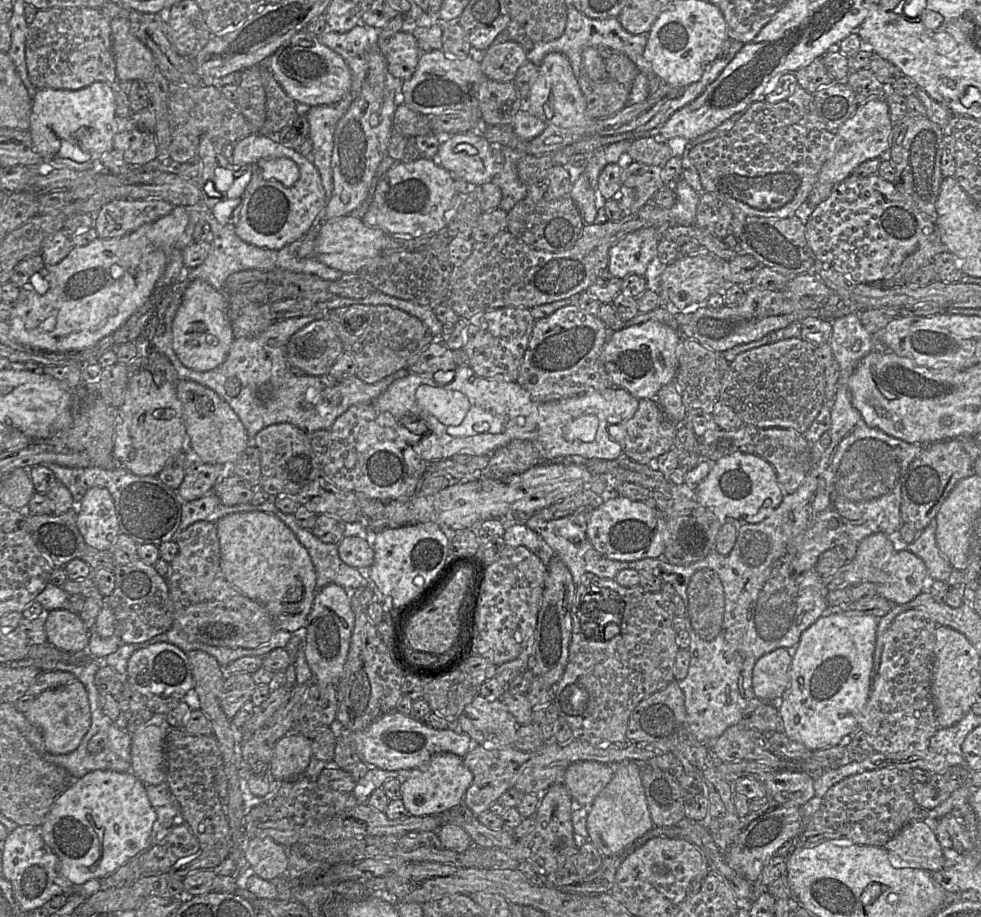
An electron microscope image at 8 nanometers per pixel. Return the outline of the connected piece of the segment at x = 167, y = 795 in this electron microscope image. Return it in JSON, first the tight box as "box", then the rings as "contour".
{"box":[145,781,180,829],"contour":[[[164,781],[158,785],[145,785],[145,787],[149,801],[157,814],[157,819],[154,824],[158,822],[164,828],[170,829],[177,821],[180,820],[180,807],[174,798],[168,783]]]}

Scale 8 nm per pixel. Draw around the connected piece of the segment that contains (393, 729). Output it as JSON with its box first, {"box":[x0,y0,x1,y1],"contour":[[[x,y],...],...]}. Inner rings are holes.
{"box":[346,710,471,771],"contour":[[[396,710],[374,720],[366,729],[358,732],[346,732],[353,742],[359,760],[368,766],[387,771],[413,770],[426,765],[433,755],[453,753],[463,758],[469,752],[471,738],[458,730],[456,721],[448,729],[434,729],[423,721],[404,715]]]}

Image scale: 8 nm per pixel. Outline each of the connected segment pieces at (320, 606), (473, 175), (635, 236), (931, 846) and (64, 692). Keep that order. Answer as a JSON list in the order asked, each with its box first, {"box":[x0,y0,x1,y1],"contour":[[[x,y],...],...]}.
[{"box":[304,583,354,685],"contour":[[[334,583],[317,590],[306,619],[304,654],[313,678],[319,685],[338,685],[350,646],[354,613],[346,590]]]},{"box":[433,130,497,186],"contour":[[[476,130],[443,137],[433,159],[471,186],[492,182],[497,174],[494,146]]]},{"box":[607,227,661,280],"contour":[[[655,227],[641,228],[621,238],[609,249],[607,270],[615,277],[623,280],[630,274],[644,276],[650,261],[656,256],[661,240],[661,230]]]},{"box":[884,820,944,872],"contour":[[[923,820],[905,825],[884,847],[891,855],[891,865],[897,869],[937,872],[944,866],[943,852],[936,835]]]},{"box":[24,680,91,755],"contour":[[[79,680],[42,692],[36,696],[24,714],[27,720],[40,730],[46,750],[54,755],[68,754],[76,750],[91,725],[88,694]]]}]

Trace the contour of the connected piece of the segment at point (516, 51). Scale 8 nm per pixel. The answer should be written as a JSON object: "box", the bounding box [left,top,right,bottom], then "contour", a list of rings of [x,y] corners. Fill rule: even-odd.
{"box":[479,41,527,81],"contour":[[[516,41],[492,43],[479,56],[481,69],[487,79],[513,81],[517,70],[527,61],[527,52]]]}

